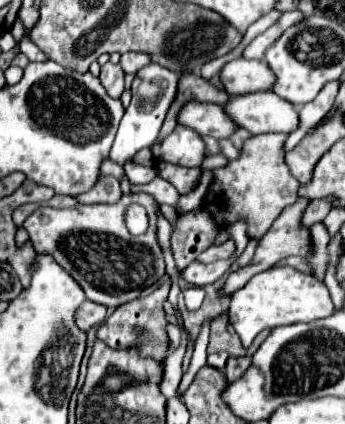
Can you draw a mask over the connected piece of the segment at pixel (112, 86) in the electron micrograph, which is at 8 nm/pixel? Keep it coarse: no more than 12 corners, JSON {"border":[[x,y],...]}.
{"border":[[106,63],[100,71],[106,93],[122,95],[124,71]]}

